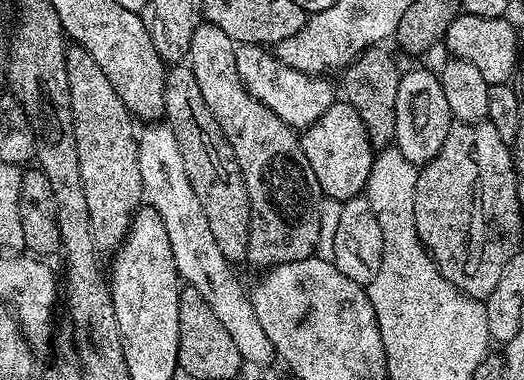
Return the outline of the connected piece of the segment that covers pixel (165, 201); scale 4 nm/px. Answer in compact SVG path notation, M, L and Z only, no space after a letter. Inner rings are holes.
M155 121L144 127L147 128L144 131L142 128L137 135L143 193L146 202L159 214L161 221L165 221L165 233L169 233L169 245L173 245L173 261L179 270L180 280L186 286L197 289L197 293L201 293L201 297L209 301L209 309L213 309L217 321L225 325L229 337L233 337L237 345L237 353L241 353L248 364L269 362L273 359L270 339L257 319L248 288L239 284L239 279L235 276L236 268L227 262L217 245L217 237L213 237L213 229L209 229L205 209L201 209L201 200L197 193L193 193L193 185L189 185L189 173L185 173L185 161L181 161L181 149L177 149L177 137L173 137L173 129L163 121Z

